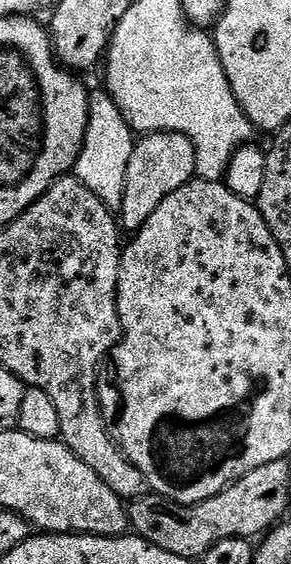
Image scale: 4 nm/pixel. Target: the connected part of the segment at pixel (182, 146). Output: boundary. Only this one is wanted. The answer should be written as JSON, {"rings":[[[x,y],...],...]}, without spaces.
{"rings":[[[150,132],[136,141],[134,154],[130,154],[130,166],[126,166],[126,190],[122,194],[122,206],[118,209],[119,223],[123,231],[135,234],[150,219],[150,214],[182,186],[196,176],[196,148],[188,136],[178,132]]]}

